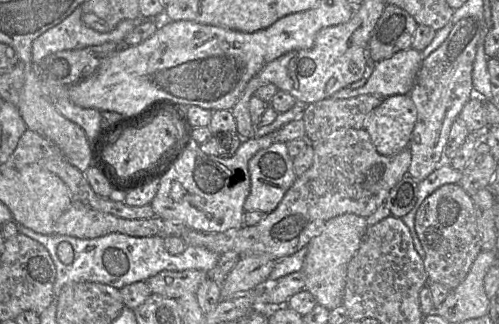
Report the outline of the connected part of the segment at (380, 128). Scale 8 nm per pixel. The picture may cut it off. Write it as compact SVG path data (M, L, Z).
M408 94L393 95L367 115L363 128L381 155L392 156L408 147L416 115L416 106Z

